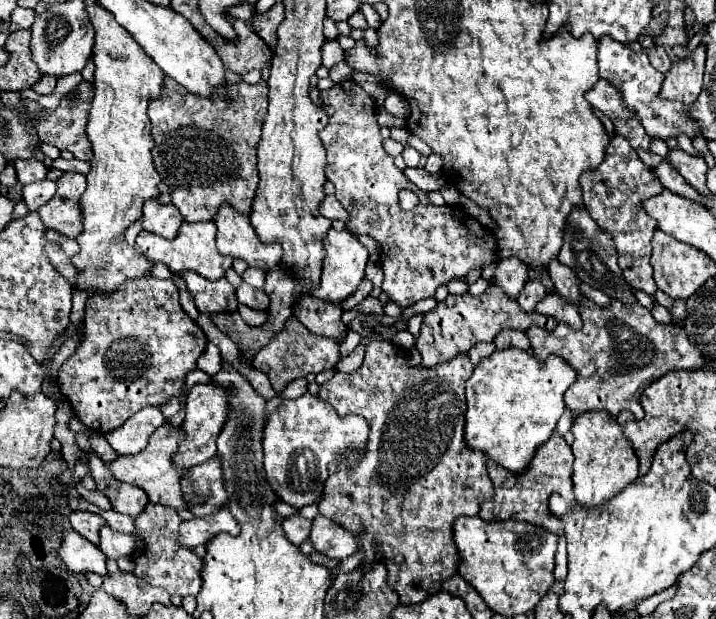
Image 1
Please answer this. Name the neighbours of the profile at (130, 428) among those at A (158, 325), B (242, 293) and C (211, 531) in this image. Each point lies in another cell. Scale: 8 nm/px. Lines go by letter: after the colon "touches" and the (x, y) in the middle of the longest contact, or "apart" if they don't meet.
A: touches (132, 416)
B: apart
C: apart

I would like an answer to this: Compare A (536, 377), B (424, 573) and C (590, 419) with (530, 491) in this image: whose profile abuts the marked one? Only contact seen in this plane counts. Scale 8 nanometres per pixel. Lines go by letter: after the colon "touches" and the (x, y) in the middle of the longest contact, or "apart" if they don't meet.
A: touches (529, 461)
B: touches (490, 479)
C: touches (571, 474)

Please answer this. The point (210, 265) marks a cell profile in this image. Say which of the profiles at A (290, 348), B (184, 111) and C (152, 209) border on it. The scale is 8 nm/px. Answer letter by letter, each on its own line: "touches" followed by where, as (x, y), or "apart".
A: apart
B: touches (198, 222)
C: touches (161, 235)

